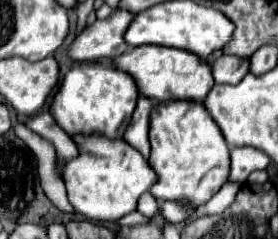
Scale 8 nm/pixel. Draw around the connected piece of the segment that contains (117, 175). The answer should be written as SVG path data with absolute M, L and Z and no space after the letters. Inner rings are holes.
M73 134L79 154L61 168L71 206L89 220L113 222L137 208L137 200L155 182L155 172L143 160L139 150L123 140L111 140L105 134Z

